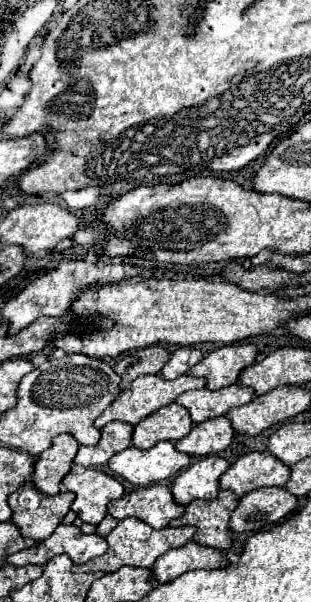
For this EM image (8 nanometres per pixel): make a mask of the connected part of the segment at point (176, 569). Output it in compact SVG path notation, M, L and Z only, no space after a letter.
M189 542L187 546L167 550L151 568L151 580L157 580L159 584L171 582L177 576L189 572L189 570L215 570L227 566L225 556L219 550L211 550L207 546Z

